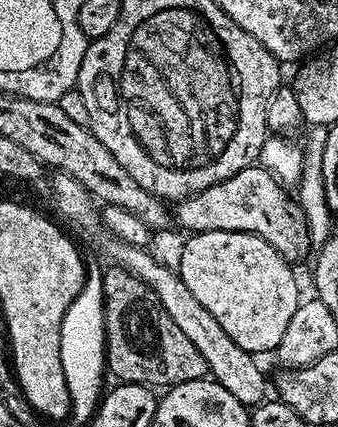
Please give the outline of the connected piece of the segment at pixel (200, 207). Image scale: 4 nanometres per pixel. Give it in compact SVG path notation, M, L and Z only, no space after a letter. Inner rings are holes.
M255 163L244 171L236 171L236 175L177 202L176 221L179 226L190 229L186 231L191 234L208 231L251 233L267 241L287 261L297 263L306 256L311 256L312 238L304 211L298 206L297 200L286 193L289 193L287 186L263 169L261 164Z

